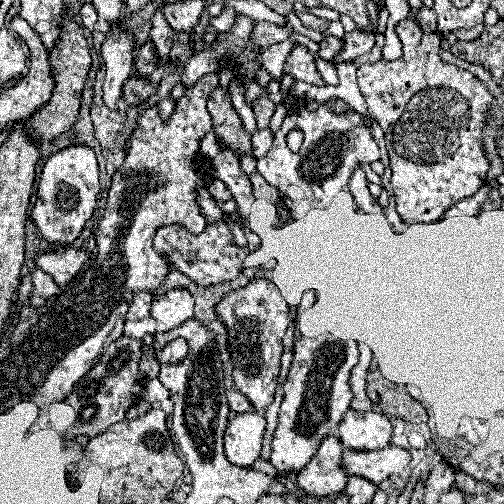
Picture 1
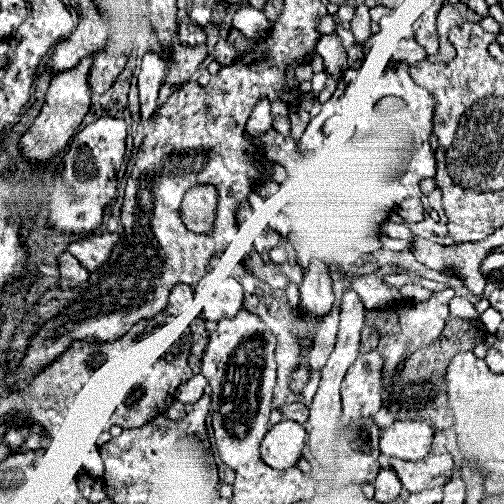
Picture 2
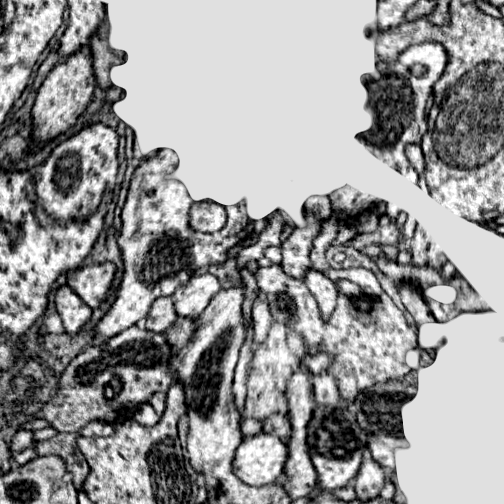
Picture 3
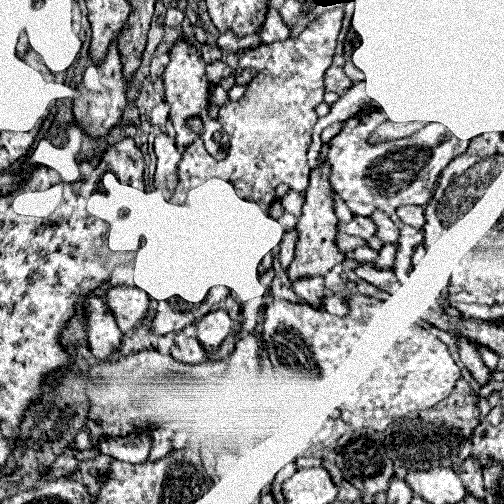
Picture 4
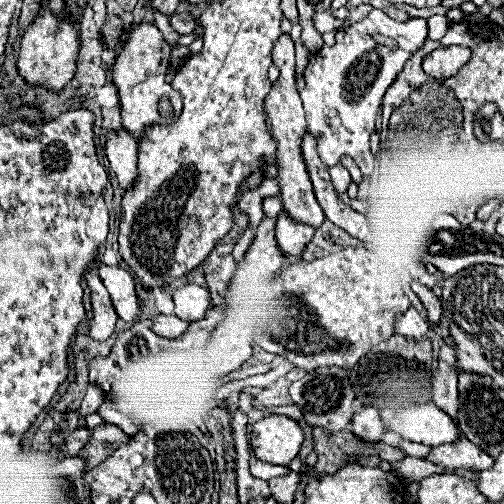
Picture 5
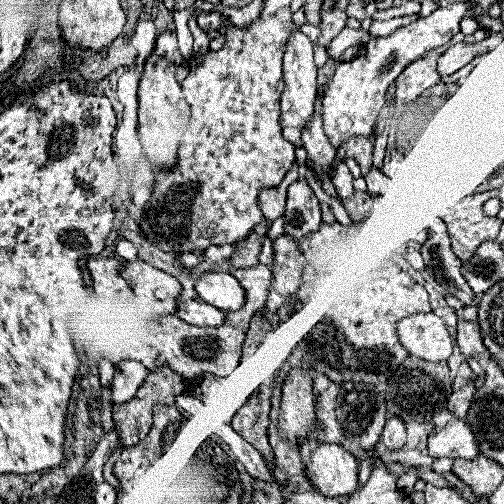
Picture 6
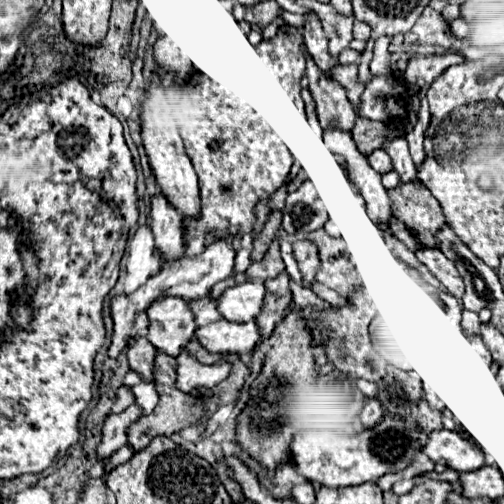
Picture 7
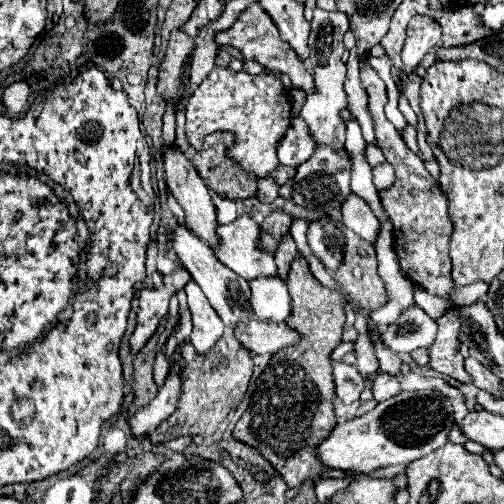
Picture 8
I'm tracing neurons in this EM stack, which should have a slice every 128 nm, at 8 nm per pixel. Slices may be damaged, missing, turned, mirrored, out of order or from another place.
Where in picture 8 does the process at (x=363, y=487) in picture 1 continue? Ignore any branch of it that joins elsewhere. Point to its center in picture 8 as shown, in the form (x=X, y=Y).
(x=387, y=386)

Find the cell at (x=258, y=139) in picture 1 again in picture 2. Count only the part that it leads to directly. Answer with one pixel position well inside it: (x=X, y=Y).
(x=300, y=119)

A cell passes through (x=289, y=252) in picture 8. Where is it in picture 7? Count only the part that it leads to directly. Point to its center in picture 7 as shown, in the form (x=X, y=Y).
(x=279, y=297)

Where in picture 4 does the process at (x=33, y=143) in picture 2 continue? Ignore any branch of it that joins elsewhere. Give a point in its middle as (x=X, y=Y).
(x=99, y=103)

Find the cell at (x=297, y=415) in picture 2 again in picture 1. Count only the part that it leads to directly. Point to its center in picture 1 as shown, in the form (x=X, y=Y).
(x=237, y=403)

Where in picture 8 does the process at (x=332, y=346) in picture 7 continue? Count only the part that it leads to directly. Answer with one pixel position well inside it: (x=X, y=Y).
(x=390, y=363)

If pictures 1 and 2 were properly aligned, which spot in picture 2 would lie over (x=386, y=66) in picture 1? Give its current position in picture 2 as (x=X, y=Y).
(x=440, y=72)

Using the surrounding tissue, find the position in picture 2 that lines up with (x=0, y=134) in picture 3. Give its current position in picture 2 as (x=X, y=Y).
(x=18, y=117)

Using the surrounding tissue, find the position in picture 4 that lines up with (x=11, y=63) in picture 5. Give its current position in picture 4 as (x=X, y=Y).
(x=68, y=76)

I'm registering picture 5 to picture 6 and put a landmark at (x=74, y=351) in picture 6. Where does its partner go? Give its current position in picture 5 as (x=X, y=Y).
(x=77, y=366)

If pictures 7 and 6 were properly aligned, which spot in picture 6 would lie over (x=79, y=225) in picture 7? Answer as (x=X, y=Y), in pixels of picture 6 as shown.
(x=63, y=201)

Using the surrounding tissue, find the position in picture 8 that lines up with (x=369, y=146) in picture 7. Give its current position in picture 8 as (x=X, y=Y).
(x=362, y=152)

